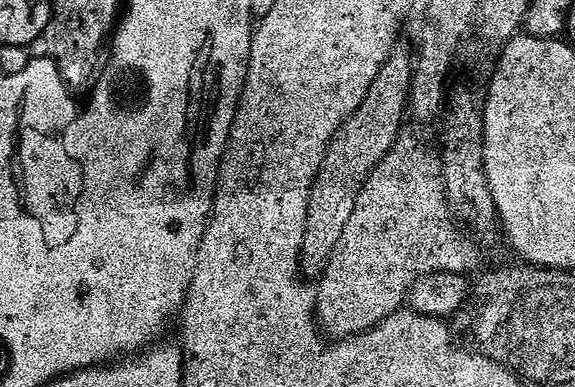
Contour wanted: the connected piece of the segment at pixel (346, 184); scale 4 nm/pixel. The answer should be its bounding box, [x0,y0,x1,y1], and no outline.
[301,49,412,276]

